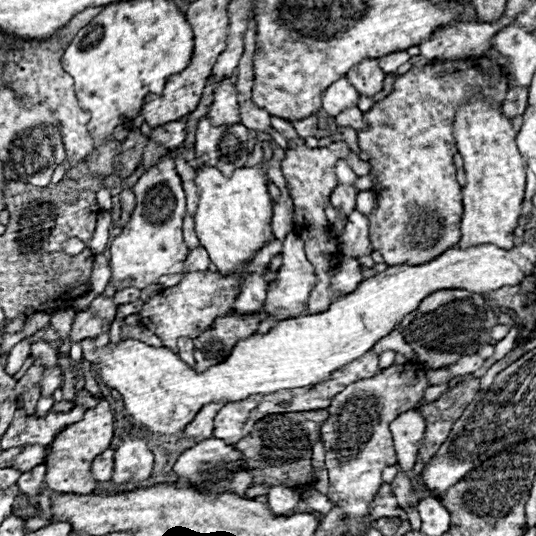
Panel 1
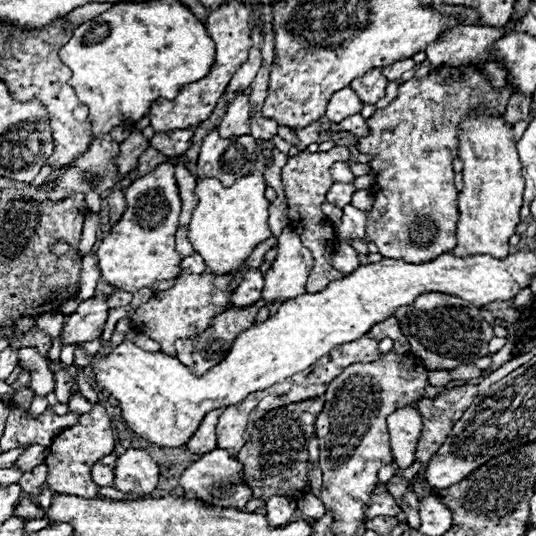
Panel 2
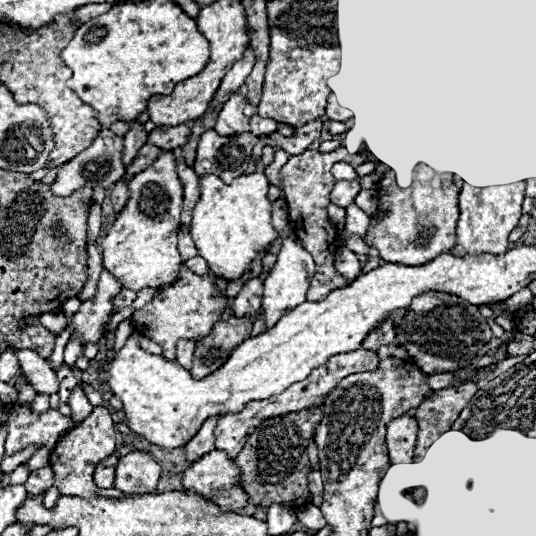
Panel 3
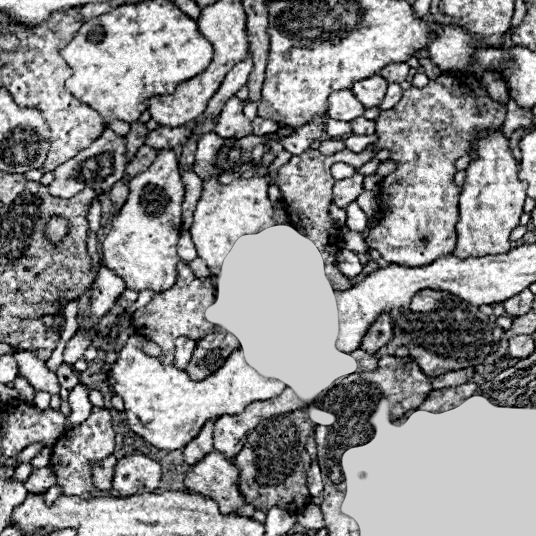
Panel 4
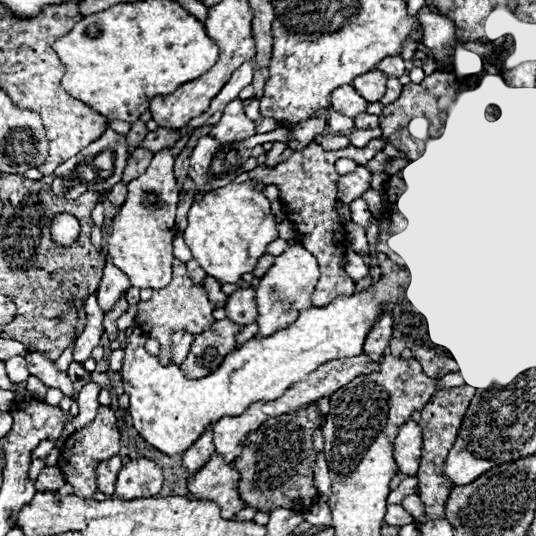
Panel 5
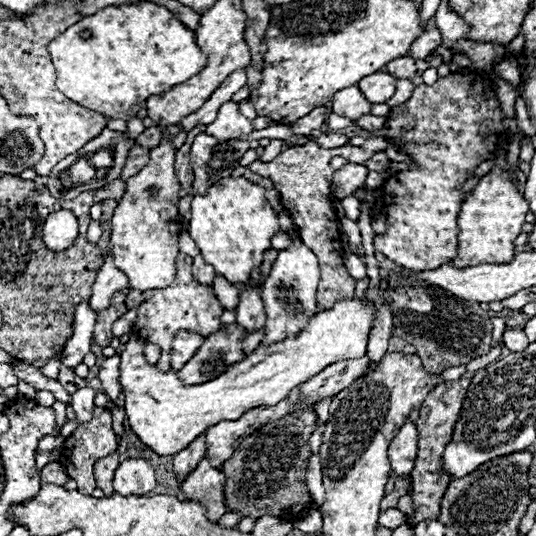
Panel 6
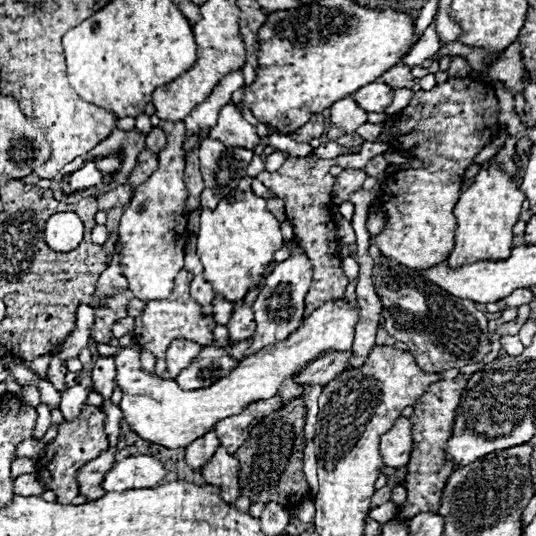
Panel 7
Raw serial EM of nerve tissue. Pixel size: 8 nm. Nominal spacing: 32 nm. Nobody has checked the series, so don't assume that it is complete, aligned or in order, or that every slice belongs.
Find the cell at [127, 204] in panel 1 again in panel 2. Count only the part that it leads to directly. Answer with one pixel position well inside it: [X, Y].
[117, 203]

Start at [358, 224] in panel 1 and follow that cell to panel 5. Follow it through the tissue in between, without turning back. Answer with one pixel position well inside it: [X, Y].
[361, 214]

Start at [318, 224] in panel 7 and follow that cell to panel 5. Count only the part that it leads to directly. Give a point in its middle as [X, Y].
[307, 179]

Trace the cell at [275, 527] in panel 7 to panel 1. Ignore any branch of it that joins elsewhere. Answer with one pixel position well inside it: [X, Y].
[283, 498]

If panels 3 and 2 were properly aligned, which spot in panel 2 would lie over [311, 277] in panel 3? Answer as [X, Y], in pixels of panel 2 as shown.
[311, 271]

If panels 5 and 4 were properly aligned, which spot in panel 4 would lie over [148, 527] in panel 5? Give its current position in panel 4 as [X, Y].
[145, 523]

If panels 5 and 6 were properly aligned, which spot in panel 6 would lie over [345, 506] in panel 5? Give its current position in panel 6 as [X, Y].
[339, 512]

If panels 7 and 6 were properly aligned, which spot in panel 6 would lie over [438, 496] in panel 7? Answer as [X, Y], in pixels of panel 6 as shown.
[438, 506]

